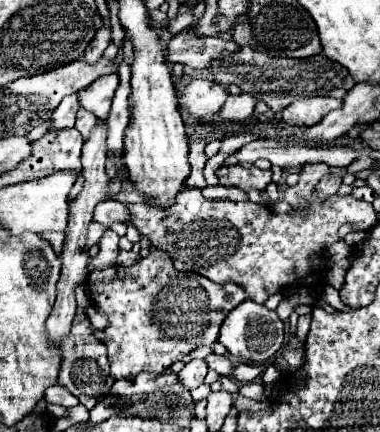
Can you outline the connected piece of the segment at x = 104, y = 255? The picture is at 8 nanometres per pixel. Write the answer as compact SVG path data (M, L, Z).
M107 230L99 240L99 254L89 262L89 270L113 266L117 252L119 252L119 236L113 230Z

